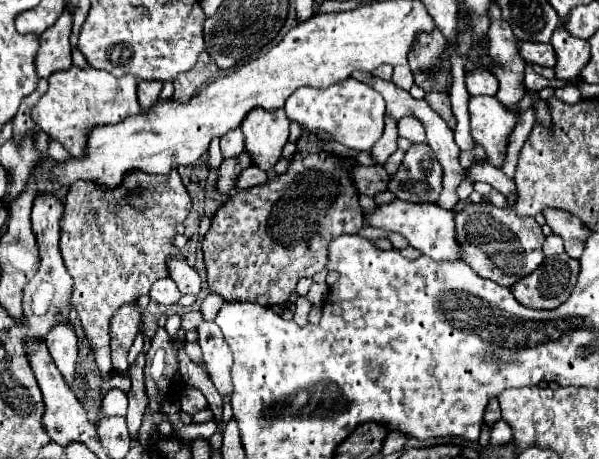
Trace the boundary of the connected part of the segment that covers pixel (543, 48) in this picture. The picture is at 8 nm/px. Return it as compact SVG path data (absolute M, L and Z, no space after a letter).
M518 41L518 53L522 55L524 61L532 65L542 65L542 67L554 67L556 65L556 55L550 43L532 43L532 41Z

